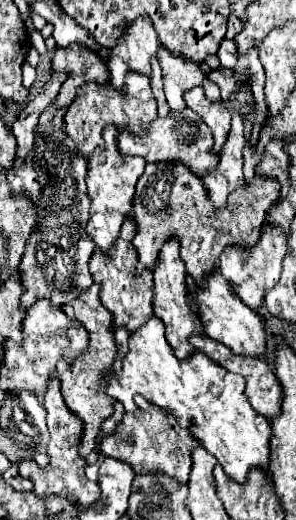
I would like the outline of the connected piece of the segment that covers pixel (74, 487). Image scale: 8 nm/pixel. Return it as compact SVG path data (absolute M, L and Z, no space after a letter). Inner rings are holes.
M50 376L48 380L48 388L46 388L46 394L44 394L44 408L46 408L46 422L48 422L48 428L50 428L50 442L48 442L48 448L46 448L46 454L50 458L48 466L46 468L40 468L34 460L28 460L28 462L20 462L18 464L18 472L22 476L28 476L32 482L34 482L34 492L38 496L46 496L46 494L60 494L62 490L68 490L76 496L76 502L78 504L92 504L94 500L98 500L98 484L96 482L90 482L86 476L84 476L84 458L78 454L78 444L80 444L80 432L82 432L82 424L80 424L80 418L78 416L72 416L72 412L68 412L64 400L62 400L62 394L60 394L60 380L56 376Z

